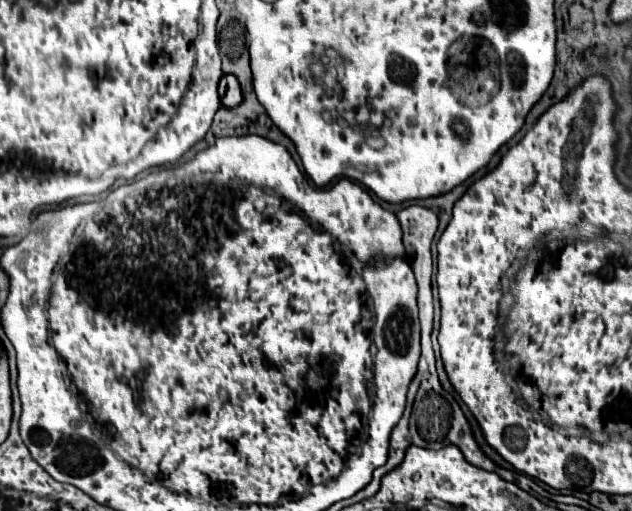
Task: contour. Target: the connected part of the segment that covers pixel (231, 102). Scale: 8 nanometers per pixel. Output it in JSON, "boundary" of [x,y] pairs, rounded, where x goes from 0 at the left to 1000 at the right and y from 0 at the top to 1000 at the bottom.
{"boundary":[[[367,145],[351,149],[345,180],[348,180],[348,196],[351,196],[351,204],[361,207],[361,211],[377,207],[377,204],[383,200],[383,172],[380,172],[380,160],[377,160],[377,153],[367,149]]]}

